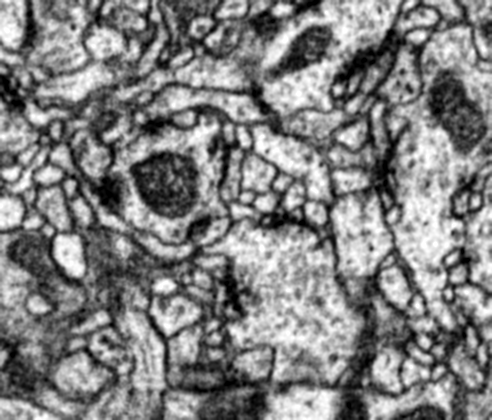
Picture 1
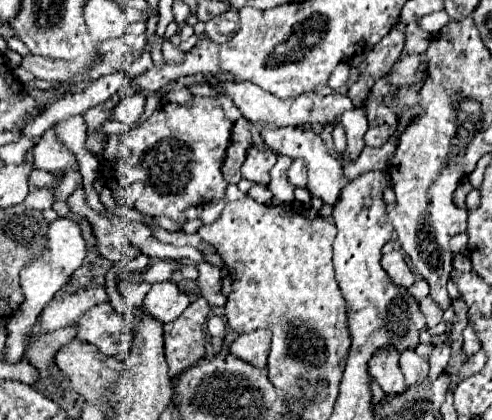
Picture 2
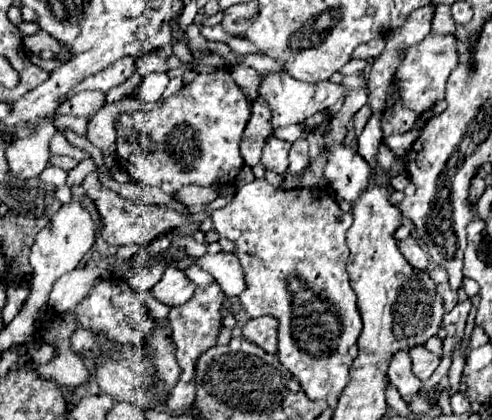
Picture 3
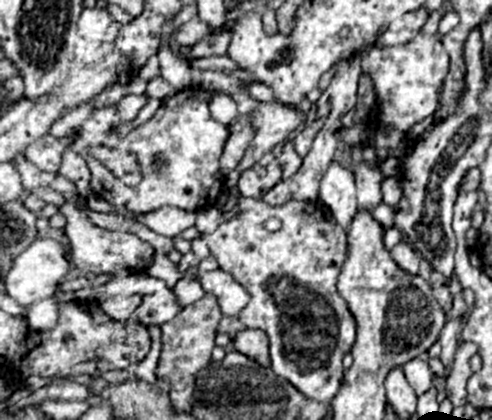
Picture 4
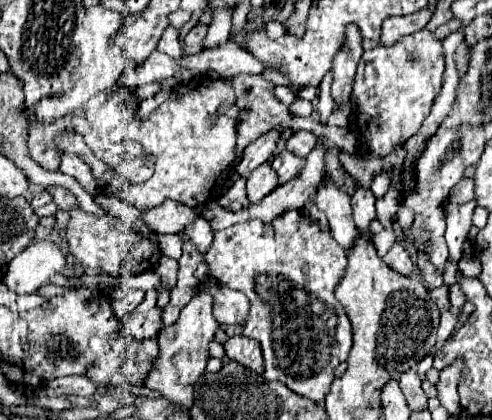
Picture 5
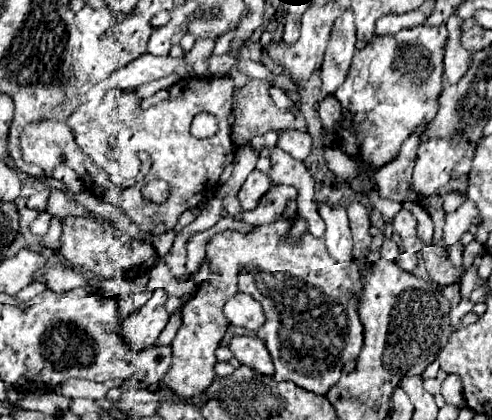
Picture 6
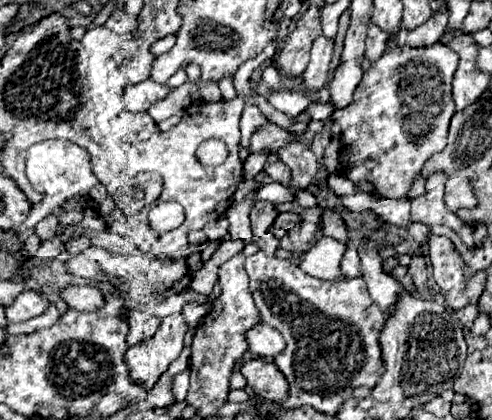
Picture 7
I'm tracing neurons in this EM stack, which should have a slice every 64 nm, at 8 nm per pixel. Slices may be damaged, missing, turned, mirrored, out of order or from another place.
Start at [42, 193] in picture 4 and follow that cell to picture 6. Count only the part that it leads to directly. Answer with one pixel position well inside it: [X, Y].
[59, 205]

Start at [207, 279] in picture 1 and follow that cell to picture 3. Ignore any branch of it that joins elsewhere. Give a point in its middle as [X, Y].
[226, 267]

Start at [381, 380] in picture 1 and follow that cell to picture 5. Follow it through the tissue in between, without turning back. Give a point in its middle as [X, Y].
[396, 408]

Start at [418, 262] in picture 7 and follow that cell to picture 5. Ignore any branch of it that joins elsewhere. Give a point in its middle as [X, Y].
[398, 258]

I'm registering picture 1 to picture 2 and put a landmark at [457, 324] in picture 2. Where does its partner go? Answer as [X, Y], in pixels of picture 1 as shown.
[457, 338]

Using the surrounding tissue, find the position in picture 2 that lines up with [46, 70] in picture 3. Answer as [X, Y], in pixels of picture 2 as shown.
[27, 93]

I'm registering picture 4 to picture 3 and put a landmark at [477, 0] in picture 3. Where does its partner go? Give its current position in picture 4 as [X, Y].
[462, 6]

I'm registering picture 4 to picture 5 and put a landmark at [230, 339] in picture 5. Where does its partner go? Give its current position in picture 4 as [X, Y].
[236, 334]

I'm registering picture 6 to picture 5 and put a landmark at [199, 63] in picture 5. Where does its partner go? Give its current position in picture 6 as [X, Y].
[191, 64]

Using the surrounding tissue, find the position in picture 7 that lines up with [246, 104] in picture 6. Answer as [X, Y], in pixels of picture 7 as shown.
[255, 128]

